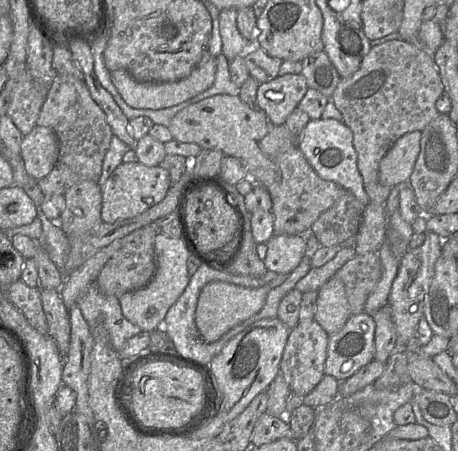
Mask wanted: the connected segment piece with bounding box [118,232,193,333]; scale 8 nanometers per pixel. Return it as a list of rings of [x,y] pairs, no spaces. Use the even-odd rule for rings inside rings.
[[[159,232],[155,238],[156,271],[150,282],[143,288],[127,292],[118,298],[123,316],[142,331],[153,332],[160,328],[168,310],[182,295],[190,276],[187,271],[187,260],[193,255],[185,240],[170,238]]]

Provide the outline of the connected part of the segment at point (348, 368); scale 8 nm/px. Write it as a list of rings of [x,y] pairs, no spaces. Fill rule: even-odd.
[[[368,313],[350,315],[343,328],[329,335],[325,374],[342,382],[374,359],[374,319]]]

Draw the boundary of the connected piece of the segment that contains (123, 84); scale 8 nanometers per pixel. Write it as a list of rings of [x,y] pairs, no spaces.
[[[207,50],[190,75],[176,82],[138,82],[124,69],[111,71],[110,76],[115,88],[130,107],[158,110],[178,105],[207,90],[214,83],[216,67],[217,57],[212,56]]]

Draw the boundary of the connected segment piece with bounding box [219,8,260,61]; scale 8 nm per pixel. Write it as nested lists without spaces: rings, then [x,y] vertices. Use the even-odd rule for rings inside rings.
[[[227,8],[220,10],[219,31],[222,37],[222,53],[228,61],[237,56],[245,57],[248,53],[260,47],[256,40],[249,42],[238,30],[237,10]]]

